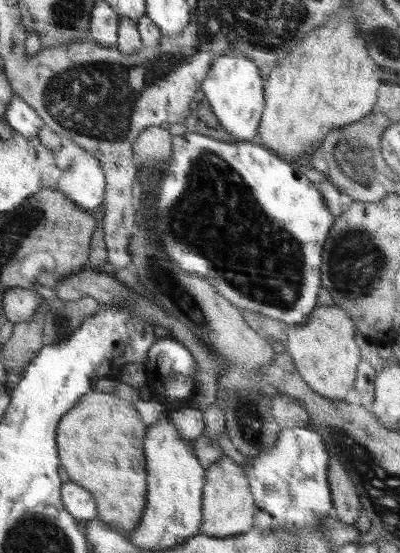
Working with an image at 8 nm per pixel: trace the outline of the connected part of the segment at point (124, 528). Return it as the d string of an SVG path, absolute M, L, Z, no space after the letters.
M90 392L76 406L73 412L69 412L69 416L63 417L57 427L61 466L67 470L71 482L81 484L93 494L96 518L129 535L139 524L147 500L146 458L143 448L147 426L135 412L135 405L130 400L117 398L111 393Z

